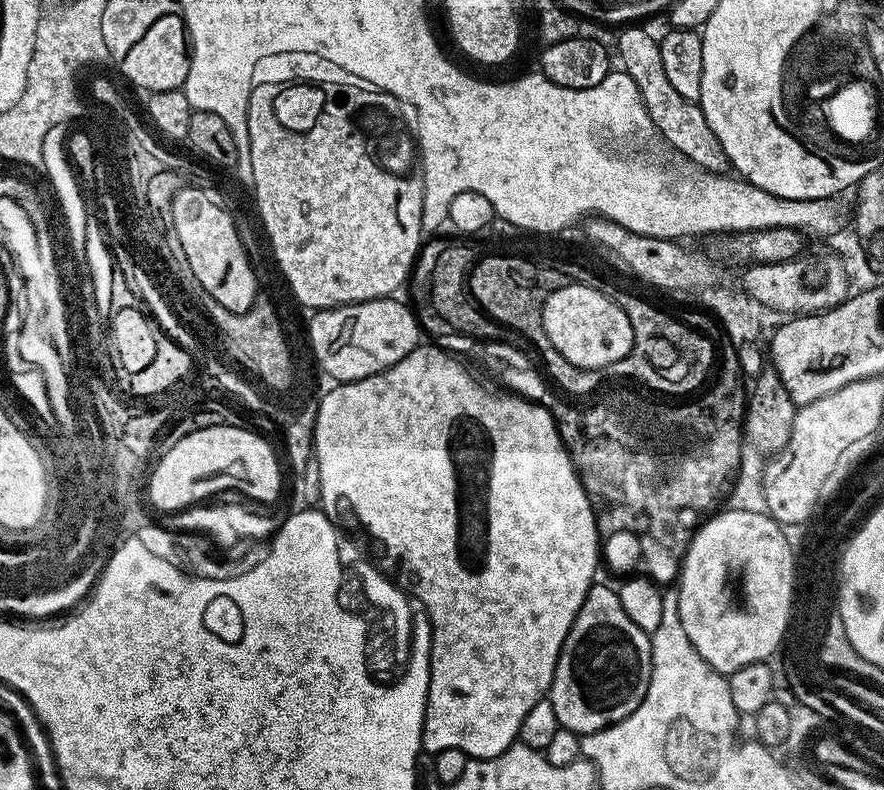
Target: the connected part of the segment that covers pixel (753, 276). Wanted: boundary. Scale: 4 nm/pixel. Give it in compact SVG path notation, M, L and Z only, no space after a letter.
M810 252L786 262L745 267L743 291L762 306L789 317L814 315L836 308L850 296L848 268L832 252Z

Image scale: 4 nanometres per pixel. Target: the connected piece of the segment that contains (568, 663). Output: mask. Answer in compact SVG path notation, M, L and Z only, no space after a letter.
M593 583L564 639L552 675L550 699L561 728L589 736L634 714L652 677L652 641L622 610L615 587Z

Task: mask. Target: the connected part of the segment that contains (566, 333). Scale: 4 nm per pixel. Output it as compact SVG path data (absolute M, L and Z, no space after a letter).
M569 283L544 303L544 329L562 357L582 369L608 370L631 350L630 321L626 313L599 288Z

